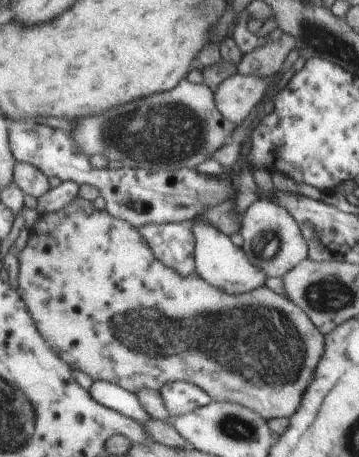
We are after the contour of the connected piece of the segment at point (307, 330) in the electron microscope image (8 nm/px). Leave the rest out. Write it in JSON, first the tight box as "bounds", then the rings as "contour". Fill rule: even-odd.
{"bounds":[17,194,324,420],"contour":[[[79,194],[73,201],[63,206],[57,212],[47,212],[39,216],[39,219],[29,230],[25,247],[17,253],[19,258],[18,289],[23,302],[27,303],[27,310],[33,316],[39,332],[46,338],[47,344],[59,355],[60,359],[69,362],[73,370],[86,372],[93,381],[109,381],[117,386],[122,386],[131,392],[139,390],[160,390],[167,382],[187,381],[195,383],[206,390],[213,401],[229,401],[241,404],[259,412],[265,420],[289,418],[293,416],[299,406],[301,398],[311,384],[315,370],[318,369],[319,360],[323,360],[324,338],[322,330],[311,320],[310,315],[295,302],[291,302],[284,294],[277,294],[267,286],[245,292],[245,294],[229,294],[223,292],[209,282],[205,282],[201,276],[181,276],[173,268],[167,266],[162,260],[155,258],[154,250],[145,240],[145,236],[139,229],[127,220],[111,216],[109,211],[95,209],[91,206],[91,200],[82,198]]]}

